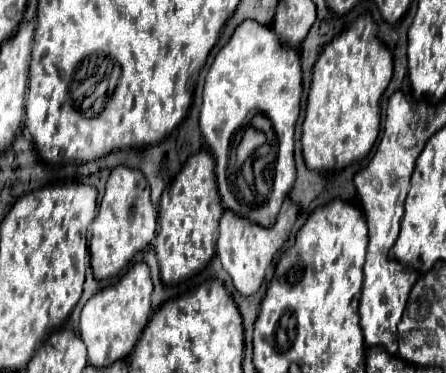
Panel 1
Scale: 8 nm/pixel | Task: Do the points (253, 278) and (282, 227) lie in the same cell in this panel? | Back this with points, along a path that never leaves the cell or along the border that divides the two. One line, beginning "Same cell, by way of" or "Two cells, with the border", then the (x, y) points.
Same cell, by way of (254, 278)

